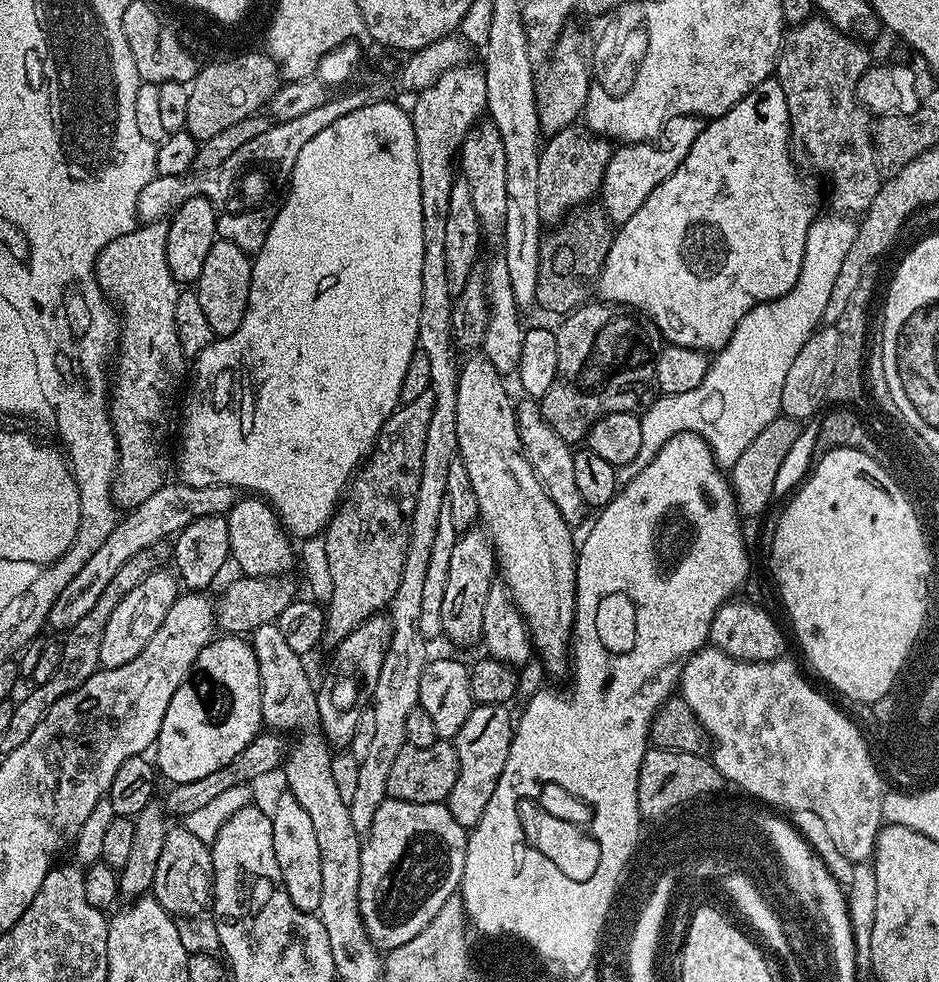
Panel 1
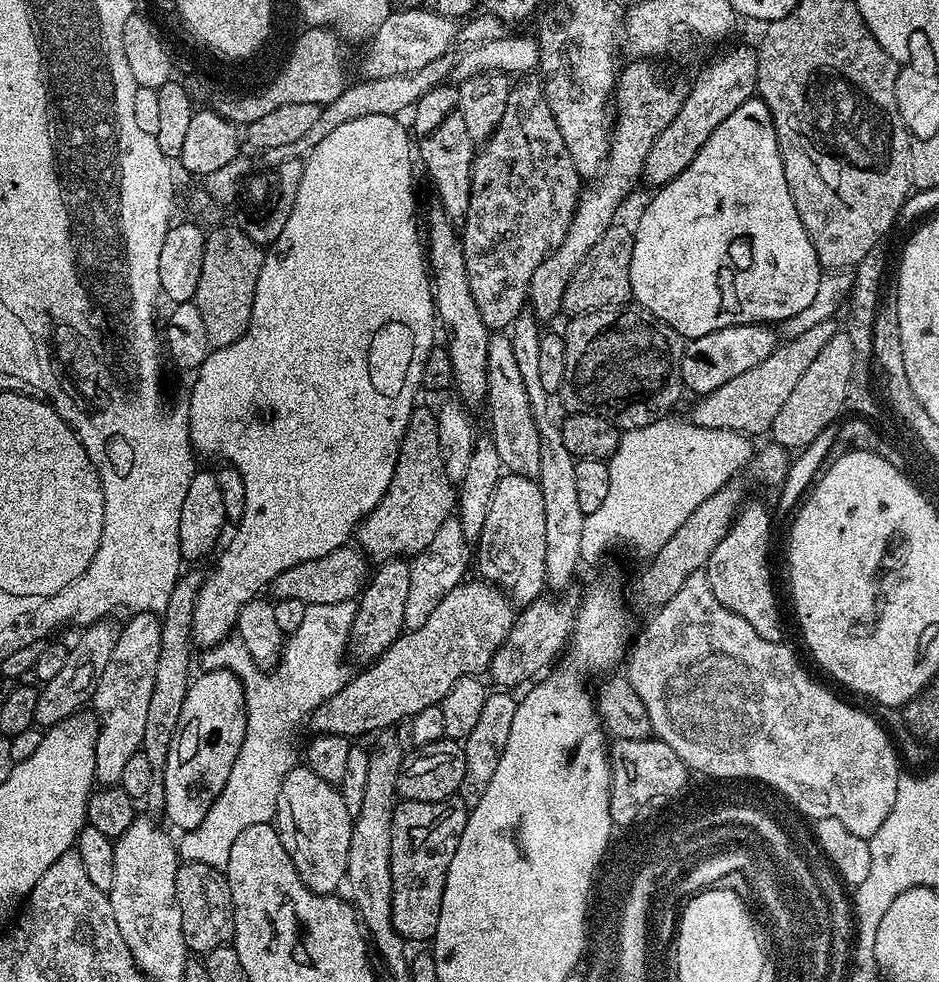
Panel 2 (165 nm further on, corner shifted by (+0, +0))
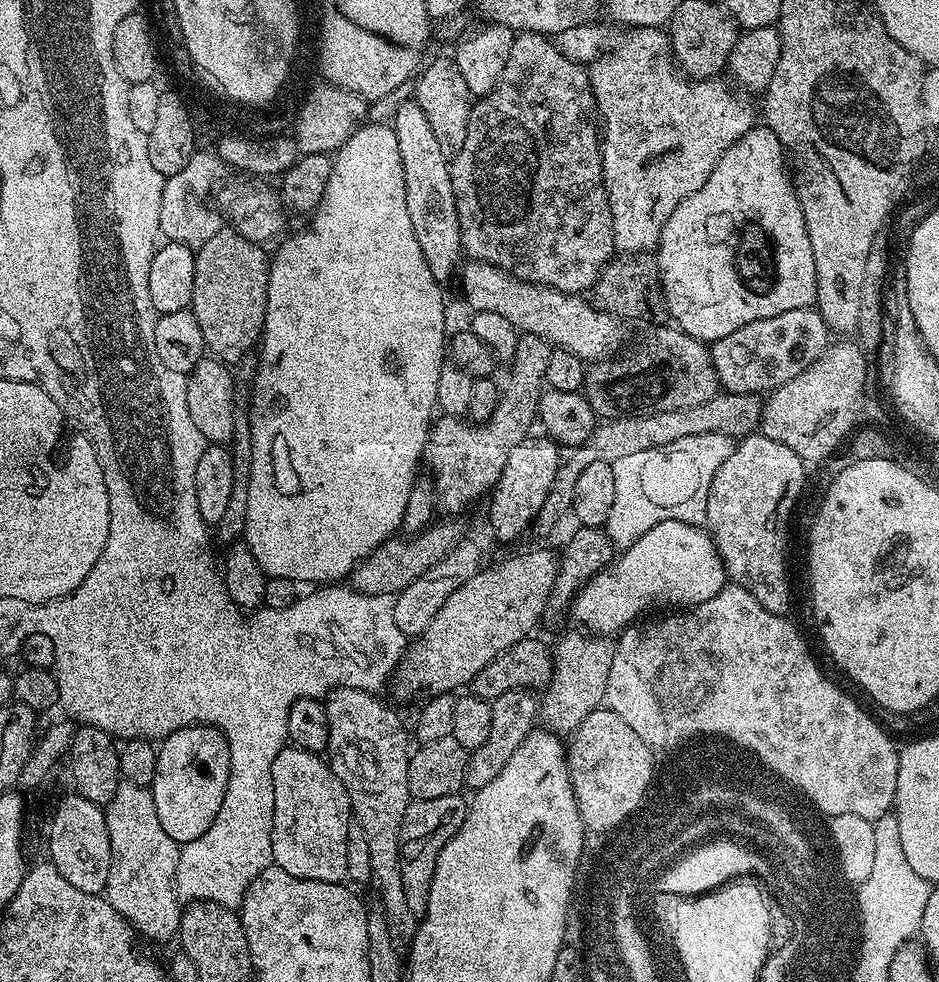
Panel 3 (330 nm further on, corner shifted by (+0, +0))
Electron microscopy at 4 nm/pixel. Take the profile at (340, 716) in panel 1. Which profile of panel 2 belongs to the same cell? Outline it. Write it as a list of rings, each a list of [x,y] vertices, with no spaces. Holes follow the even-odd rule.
[[[407,559],[386,560],[371,573],[363,592],[358,597],[352,623],[348,650],[351,659],[361,660],[367,666],[377,660],[405,631],[406,597],[410,595],[410,563]]]

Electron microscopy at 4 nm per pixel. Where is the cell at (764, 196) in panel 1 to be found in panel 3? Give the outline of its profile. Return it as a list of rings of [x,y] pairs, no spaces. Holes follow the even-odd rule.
[[[754,126],[742,138],[738,138],[738,142],[734,142],[734,146],[730,146],[722,154],[722,158],[714,166],[714,170],[710,174],[710,178],[706,178],[706,186],[702,186],[702,190],[694,190],[694,194],[690,194],[681,204],[674,210],[674,214],[670,214],[670,218],[666,218],[666,226],[662,226],[662,234],[660,235],[660,244],[656,247],[654,253],[656,267],[660,278],[660,291],[664,297],[664,304],[668,308],[668,316],[673,320],[675,327],[684,332],[687,336],[694,337],[695,340],[703,340],[711,342],[726,338],[726,334],[734,334],[734,330],[742,330],[742,326],[746,326],[750,322],[758,322],[762,318],[774,318],[774,314],[786,314],[786,310],[798,310],[799,308],[810,308],[816,303],[816,275],[814,274],[814,250],[810,250],[810,234],[806,234],[806,218],[802,218],[802,206],[796,197],[796,189],[790,179],[789,169],[786,167],[786,153],[784,148],[778,142],[776,135],[772,133],[766,126]]]

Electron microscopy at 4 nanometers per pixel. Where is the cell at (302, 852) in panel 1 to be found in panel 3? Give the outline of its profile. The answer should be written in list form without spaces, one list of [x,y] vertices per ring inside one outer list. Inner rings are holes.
[[[285,746],[274,758],[274,826],[272,827],[272,862],[294,878],[317,880],[338,884],[348,880],[347,830],[353,822],[352,803],[348,800],[346,786],[334,774],[323,755],[307,752],[295,746]]]

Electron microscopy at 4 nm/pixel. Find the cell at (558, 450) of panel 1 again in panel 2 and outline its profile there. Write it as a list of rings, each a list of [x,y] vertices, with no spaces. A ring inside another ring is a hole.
[[[492,334],[488,337],[487,408],[488,420],[492,423],[490,435],[498,449],[501,465],[514,476],[539,477],[542,466],[540,435],[530,406],[530,394],[526,394],[526,382],[518,370],[512,338],[508,334]]]

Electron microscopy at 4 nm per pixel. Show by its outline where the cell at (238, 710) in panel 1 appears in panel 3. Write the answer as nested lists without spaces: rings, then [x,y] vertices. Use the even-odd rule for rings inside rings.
[[[183,728],[163,737],[158,748],[158,770],[150,785],[162,830],[179,845],[202,838],[202,834],[210,830],[214,818],[218,818],[218,810],[222,810],[229,778],[230,746],[217,728]]]

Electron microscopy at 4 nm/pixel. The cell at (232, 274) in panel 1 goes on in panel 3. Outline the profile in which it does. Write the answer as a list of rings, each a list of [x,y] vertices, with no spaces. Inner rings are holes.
[[[231,226],[221,227],[220,232],[214,234],[214,238],[206,242],[200,248],[195,249],[196,261],[194,262],[194,294],[190,311],[194,314],[194,318],[198,318],[198,327],[202,330],[202,338],[204,339],[205,349],[215,359],[224,361],[229,366],[239,365],[242,357],[249,355],[259,345],[264,334],[264,319],[266,318],[266,302],[268,301],[268,266],[270,263],[269,253],[264,253],[265,249],[259,244],[250,242],[240,232]]]

